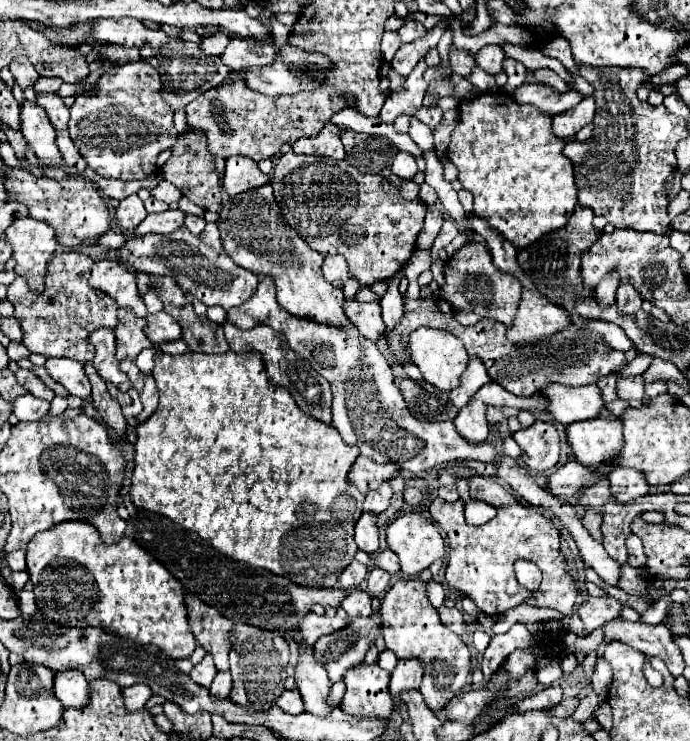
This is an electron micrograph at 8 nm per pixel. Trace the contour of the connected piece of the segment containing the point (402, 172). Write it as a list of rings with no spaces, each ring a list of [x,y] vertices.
[[[400,151],[392,163],[392,173],[402,177],[402,179],[412,179],[416,173],[418,173],[418,167],[416,167],[416,159],[410,155],[410,153],[404,153]]]

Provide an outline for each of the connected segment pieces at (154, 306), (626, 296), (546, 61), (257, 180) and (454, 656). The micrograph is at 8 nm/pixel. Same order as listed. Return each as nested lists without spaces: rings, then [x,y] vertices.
[[[148,287],[148,293],[144,295],[144,303],[148,307],[148,313],[162,311],[162,301],[160,301],[160,297],[158,297],[158,293],[156,293],[154,287]]]
[[[620,283],[616,291],[616,305],[620,307],[622,313],[636,313],[638,307],[642,305],[642,295],[638,295],[636,287],[632,283]]]
[[[504,45],[502,47],[506,55],[518,59],[520,63],[524,63],[528,69],[536,71],[540,67],[550,67],[552,71],[555,71],[566,83],[573,80],[570,73],[567,72],[564,65],[558,61],[558,59],[552,59],[552,57],[546,57],[542,51],[538,49],[528,49],[528,47],[516,47],[516,45]]]
[[[242,155],[230,157],[226,161],[224,189],[230,197],[234,197],[238,193],[244,193],[248,189],[254,189],[254,187],[262,187],[266,183],[270,183],[270,177],[264,175],[254,161],[250,161]]]
[[[402,579],[398,581],[382,601],[382,635],[386,649],[394,651],[402,657],[420,657],[424,661],[424,679],[420,685],[420,693],[426,705],[438,713],[446,707],[446,703],[458,695],[470,675],[470,649],[460,639],[460,635],[452,633],[446,625],[440,623],[438,611],[430,605],[426,597],[426,585],[418,579]]]

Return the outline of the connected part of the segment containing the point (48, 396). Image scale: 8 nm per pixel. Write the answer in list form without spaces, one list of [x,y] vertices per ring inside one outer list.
[[[18,369],[18,371],[16,371],[16,379],[18,379],[18,383],[20,383],[26,391],[30,391],[34,397],[52,401],[54,393],[52,393],[32,371],[28,371],[28,369]]]

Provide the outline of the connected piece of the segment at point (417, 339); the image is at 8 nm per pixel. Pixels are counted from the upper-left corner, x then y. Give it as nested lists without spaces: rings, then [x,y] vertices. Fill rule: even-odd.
[[[418,327],[412,335],[410,335],[410,353],[412,353],[412,361],[418,365],[422,377],[432,383],[434,387],[442,389],[442,391],[450,391],[454,387],[458,387],[460,375],[464,373],[466,365],[468,365],[468,353],[464,349],[464,343],[442,329],[430,329],[430,327]]]

